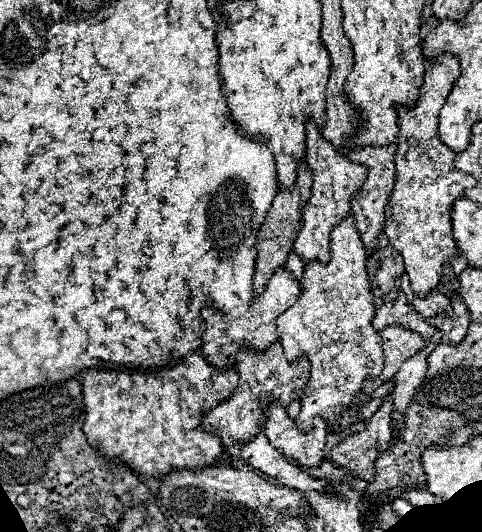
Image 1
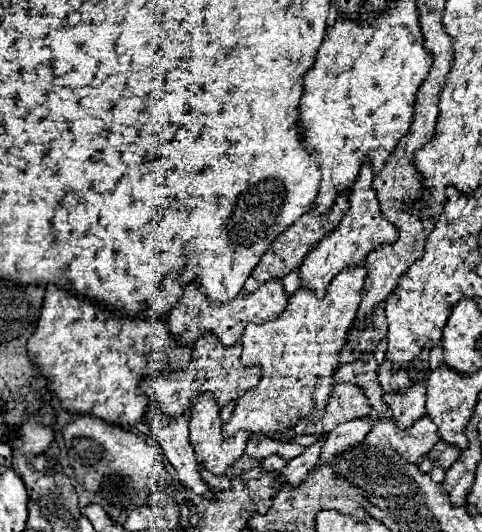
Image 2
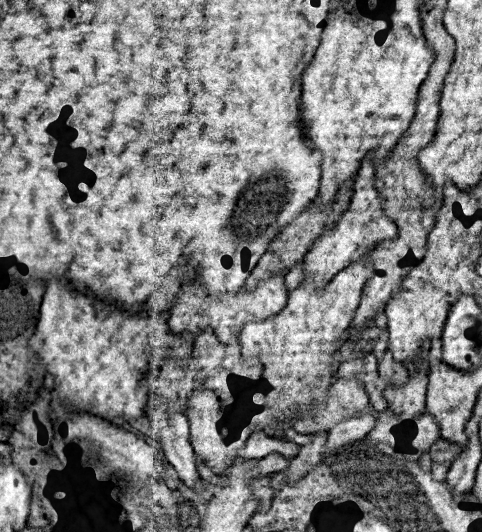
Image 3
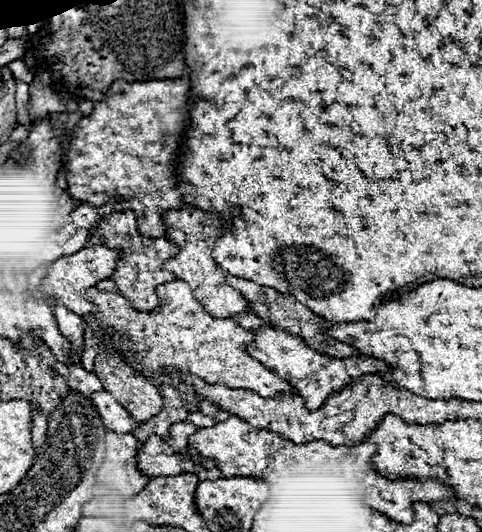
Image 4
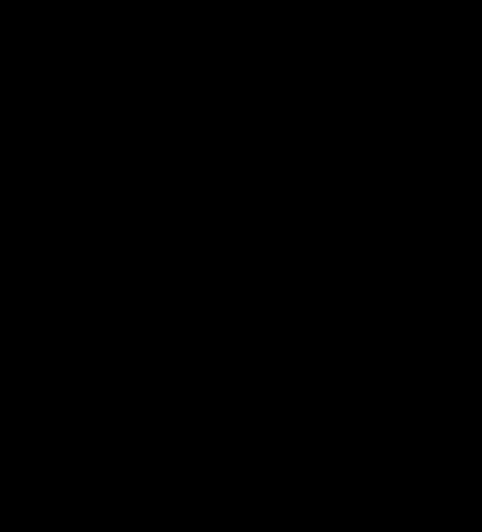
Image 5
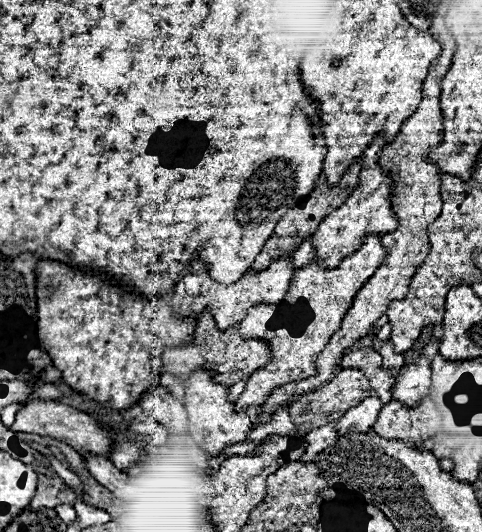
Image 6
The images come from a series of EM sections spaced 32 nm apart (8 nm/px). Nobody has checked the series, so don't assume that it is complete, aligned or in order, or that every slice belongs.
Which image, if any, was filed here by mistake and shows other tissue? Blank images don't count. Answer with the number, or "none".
none

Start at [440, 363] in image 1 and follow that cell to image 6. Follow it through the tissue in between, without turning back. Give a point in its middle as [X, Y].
[395, 422]

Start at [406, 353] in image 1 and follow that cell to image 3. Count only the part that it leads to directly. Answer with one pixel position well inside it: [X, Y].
[345, 399]

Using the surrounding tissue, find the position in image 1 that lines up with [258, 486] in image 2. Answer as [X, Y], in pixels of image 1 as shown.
[355, 455]

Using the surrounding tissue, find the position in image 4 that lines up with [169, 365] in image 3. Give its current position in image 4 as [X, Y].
[128, 220]

